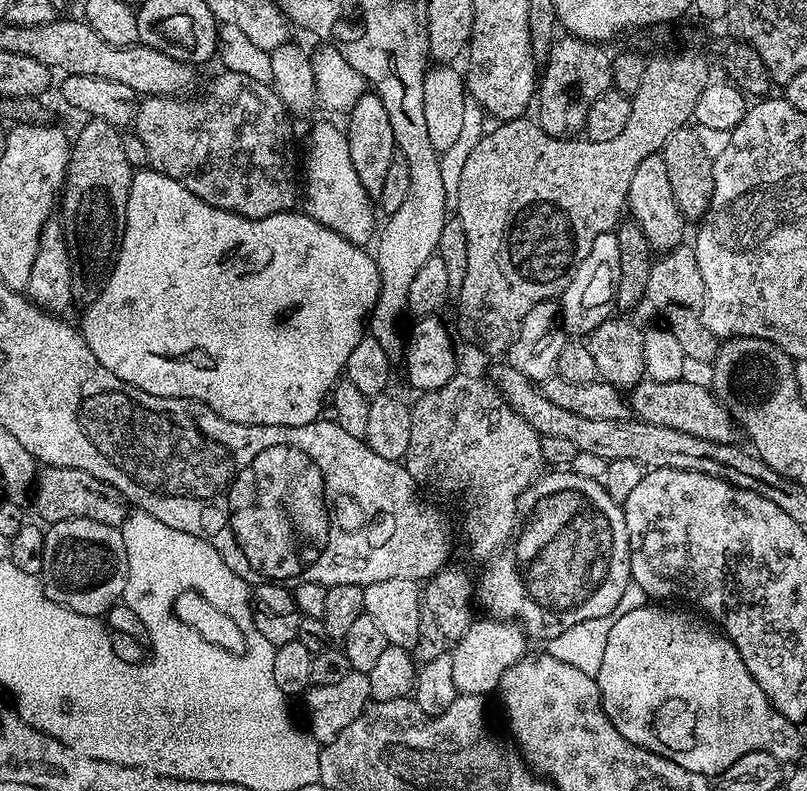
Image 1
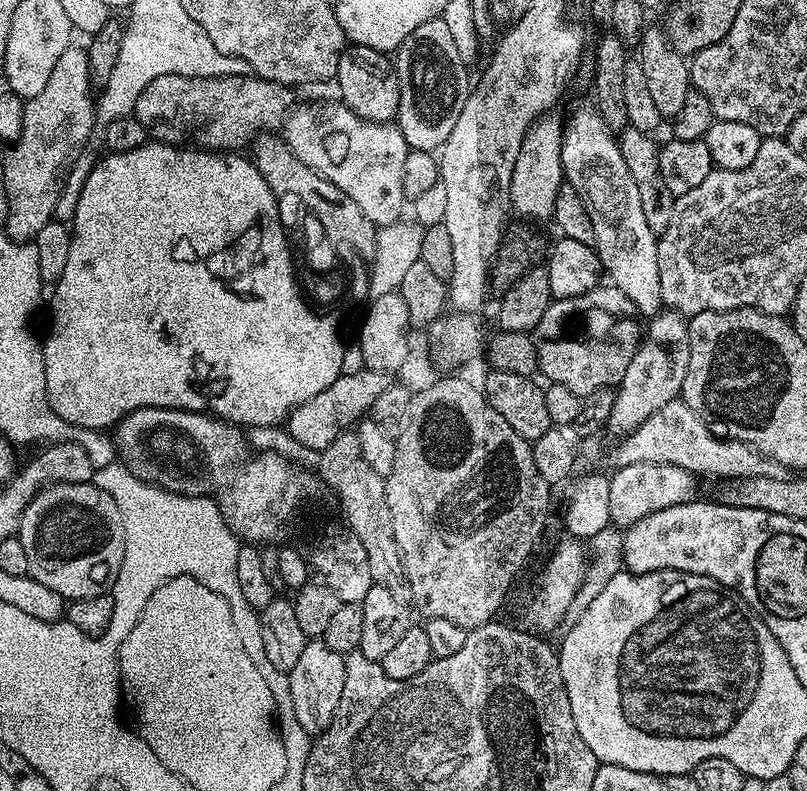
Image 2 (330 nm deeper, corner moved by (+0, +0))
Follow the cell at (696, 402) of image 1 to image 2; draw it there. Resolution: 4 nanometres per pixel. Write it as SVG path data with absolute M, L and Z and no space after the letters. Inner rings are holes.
M598 286L574 298L553 299L534 330L539 375L544 375L545 381L566 386L566 390L574 390L574 394L581 398L619 385L626 374L626 366L630 366L630 358L634 358L642 339L641 325L636 325L637 316L630 298L626 298L622 290L611 286Z

